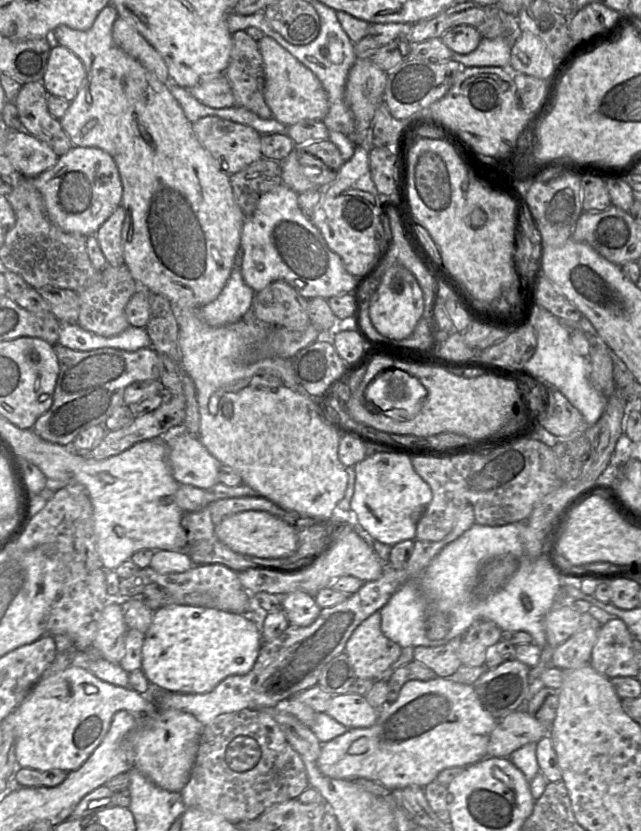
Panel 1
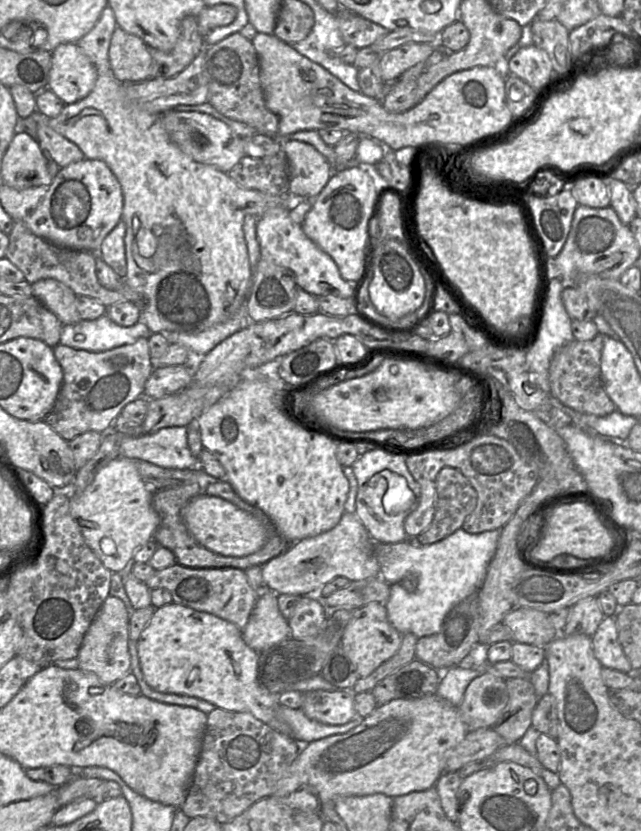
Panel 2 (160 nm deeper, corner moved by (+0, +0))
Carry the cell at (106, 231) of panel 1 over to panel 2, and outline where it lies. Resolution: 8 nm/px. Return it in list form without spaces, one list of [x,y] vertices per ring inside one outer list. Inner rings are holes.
[[[121,219],[104,238],[97,252],[97,255],[121,278],[124,278],[127,272],[124,243],[125,233],[126,224]]]

